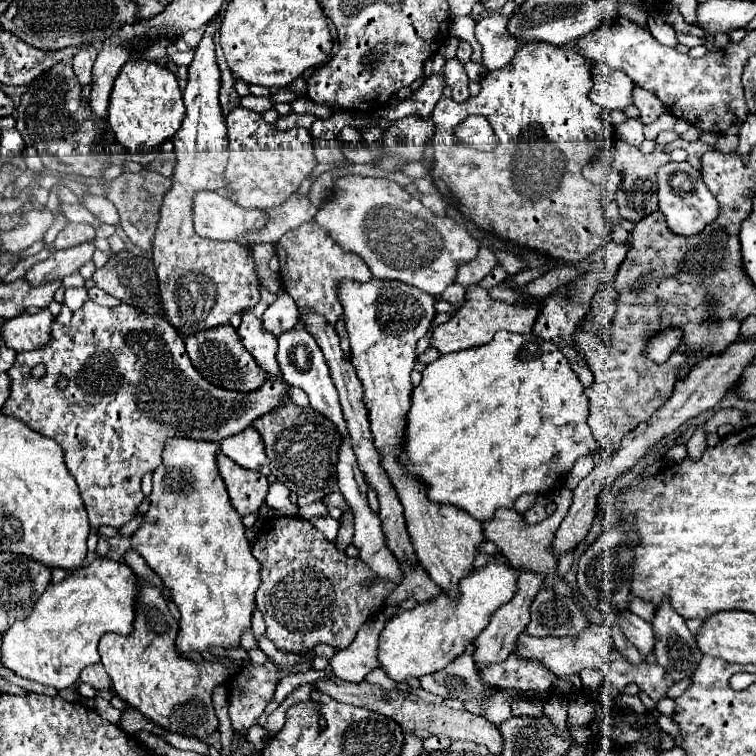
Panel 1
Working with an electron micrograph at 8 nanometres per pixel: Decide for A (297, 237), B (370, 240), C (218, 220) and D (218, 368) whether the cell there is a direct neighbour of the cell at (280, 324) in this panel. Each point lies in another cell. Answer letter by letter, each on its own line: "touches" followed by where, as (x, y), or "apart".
A: touches (292, 299)
B: apart
C: apart
D: apart

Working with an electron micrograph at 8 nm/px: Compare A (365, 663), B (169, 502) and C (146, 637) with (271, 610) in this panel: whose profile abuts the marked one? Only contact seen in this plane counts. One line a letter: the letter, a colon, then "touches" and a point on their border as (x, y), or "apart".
A: touches (357, 631)
B: touches (260, 573)
C: apart

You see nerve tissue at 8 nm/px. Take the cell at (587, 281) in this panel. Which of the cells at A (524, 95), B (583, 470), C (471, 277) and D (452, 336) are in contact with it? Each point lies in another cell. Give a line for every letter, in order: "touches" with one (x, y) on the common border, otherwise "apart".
A: touches (589, 253)
B: apart
C: apart
D: touches (537, 317)

